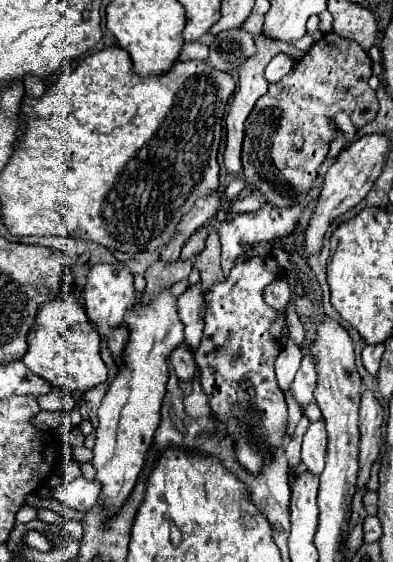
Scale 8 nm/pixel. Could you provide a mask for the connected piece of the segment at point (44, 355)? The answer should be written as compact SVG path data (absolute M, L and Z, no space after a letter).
M75 296L53 300L41 306L33 332L29 332L29 350L23 362L51 386L69 392L87 392L107 380L107 368L99 356L99 334L85 316L85 310Z

